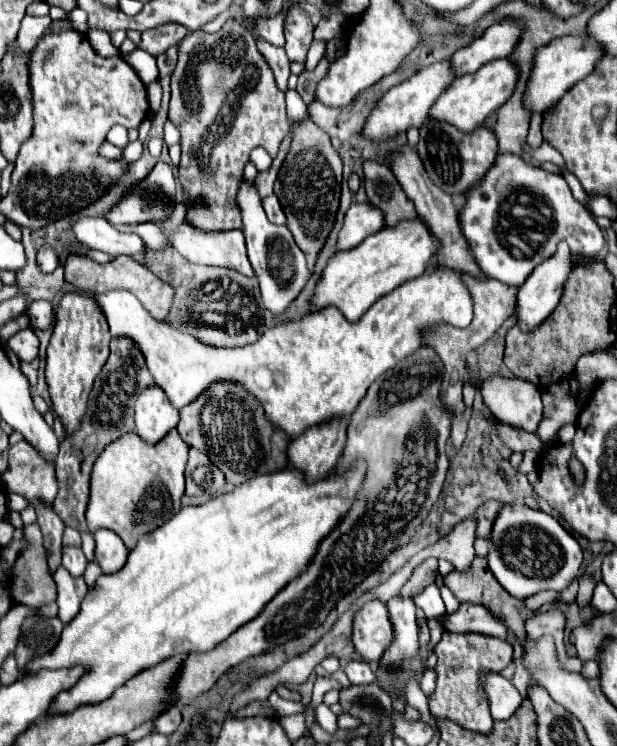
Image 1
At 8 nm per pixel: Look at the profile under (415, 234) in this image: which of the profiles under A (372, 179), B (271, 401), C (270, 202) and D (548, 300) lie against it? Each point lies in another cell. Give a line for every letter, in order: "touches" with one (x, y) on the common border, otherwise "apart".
A: touches (401, 220)
B: touches (370, 306)
C: apart
D: apart

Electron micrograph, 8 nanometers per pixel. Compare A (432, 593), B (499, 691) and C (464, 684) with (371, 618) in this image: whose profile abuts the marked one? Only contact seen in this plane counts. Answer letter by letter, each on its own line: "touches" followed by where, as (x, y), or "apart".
A: apart
B: apart
C: apart

